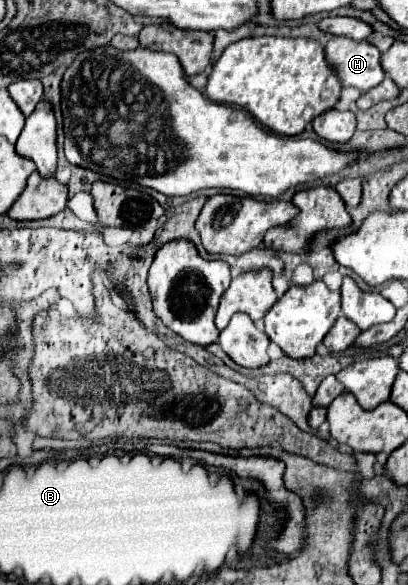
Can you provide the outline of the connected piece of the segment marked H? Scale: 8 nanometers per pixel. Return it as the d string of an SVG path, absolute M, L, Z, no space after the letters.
M332 36L326 46L326 60L334 68L342 86L354 86L362 92L384 80L380 50L370 42L356 42L346 36Z

